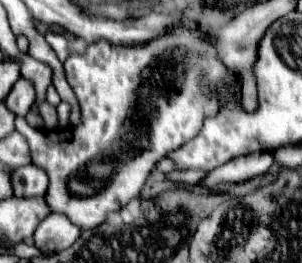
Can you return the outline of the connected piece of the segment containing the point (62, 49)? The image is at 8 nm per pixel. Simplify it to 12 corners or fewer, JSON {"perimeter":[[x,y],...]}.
{"perimeter":[[59,32],[45,34],[57,58],[69,58],[69,38]]}

